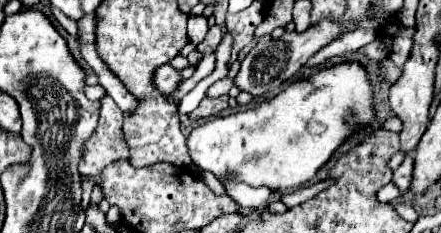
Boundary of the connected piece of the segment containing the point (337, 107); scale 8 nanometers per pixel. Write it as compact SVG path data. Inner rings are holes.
M339 63L321 69L305 81L291 83L277 97L261 101L253 109L209 119L193 127L187 137L189 155L199 169L211 171L219 179L239 179L253 187L267 185L269 189L293 189L311 181L329 161L331 153L357 129L357 125L361 125L361 121L370 121L371 125L376 120L372 102L373 85L367 79L367 71L359 63Z

